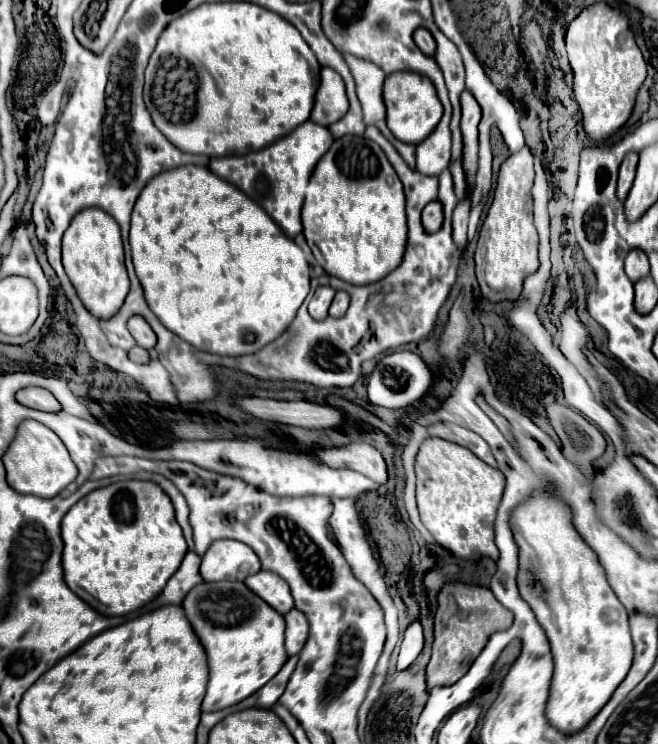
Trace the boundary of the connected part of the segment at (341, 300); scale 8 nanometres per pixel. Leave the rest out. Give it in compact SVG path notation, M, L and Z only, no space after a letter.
M337 291L331 307L329 307L329 315L331 317L341 317L349 307L349 295L345 291Z

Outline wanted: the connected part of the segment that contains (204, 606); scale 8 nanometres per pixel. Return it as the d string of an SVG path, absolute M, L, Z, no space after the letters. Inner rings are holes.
M239 581L201 583L195 589L191 589L191 593L185 597L183 609L195 633L199 635L201 643L205 645L209 659L209 685L207 685L207 695L203 699L203 711L219 711L243 701L245 697L261 689L267 681L271 681L285 665L287 653L283 645L283 629L285 629L283 615L273 611L261 597L249 591L245 583Z

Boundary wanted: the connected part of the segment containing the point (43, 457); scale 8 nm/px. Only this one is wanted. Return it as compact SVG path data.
M27 419L19 425L13 443L3 455L3 463L7 469L7 483L17 493L31 493L43 499L59 495L59 491L63 491L77 477L77 467L71 461L63 441L49 427L33 419Z

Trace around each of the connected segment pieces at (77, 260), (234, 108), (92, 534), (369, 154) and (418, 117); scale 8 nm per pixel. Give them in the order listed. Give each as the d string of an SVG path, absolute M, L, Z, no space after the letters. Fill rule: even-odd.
M91 207L73 217L63 235L63 267L81 303L95 319L111 319L119 313L129 293L129 277L123 259L121 231L109 213Z
M247 1L203 3L173 19L145 69L143 99L157 129L181 151L207 157L259 151L309 119L321 65L301 33L277 13Z
M119 481L91 491L63 517L61 537L65 543L62 553L65 583L101 615L127 615L155 599L187 553L187 543L175 519L173 503L153 481Z
M363 135L333 139L311 173L301 223L307 245L329 275L367 285L393 271L401 263L407 239L405 195L383 149Z
M397 71L387 75L383 83L383 101L387 109L387 127L403 143L417 145L427 139L443 115L443 107L433 83L413 71Z

